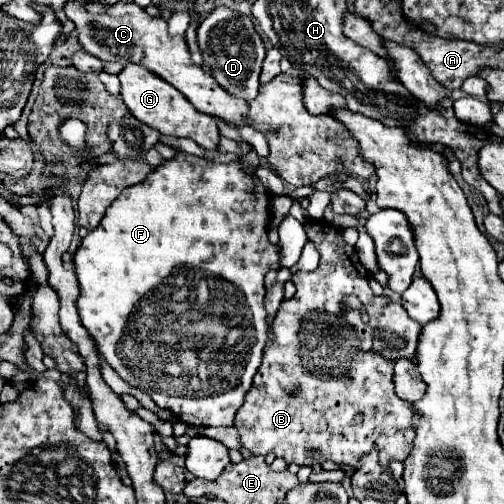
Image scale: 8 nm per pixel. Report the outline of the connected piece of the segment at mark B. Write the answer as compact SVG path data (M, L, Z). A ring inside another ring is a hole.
M312 222L306 224L308 238L314 242L316 250L320 252L320 266L314 272L296 272L292 274L292 282L296 286L296 294L290 300L282 300L274 320L272 332L274 342L272 346L264 348L262 364L254 376L250 392L244 396L244 404L238 410L238 420L234 426L240 432L242 446L248 448L252 454L266 456L274 452L278 458L286 462L294 462L298 466L312 466L318 460L306 458L308 448L316 448L322 452L322 462L332 460L338 464L348 464L356 468L360 458L366 456L372 446L376 444L380 450L380 466L386 468L392 460L404 462L410 454L416 430L414 430L414 408L400 400L394 392L394 360L384 358L380 352L372 350L376 322L382 316L386 304L390 304L388 296L376 296L368 286L368 272L360 264L356 250L342 240L338 228L330 226L328 222ZM356 294L362 302L362 310L344 312L344 300ZM300 330L306 330L306 344L302 344ZM362 412L364 422L356 424L354 416Z

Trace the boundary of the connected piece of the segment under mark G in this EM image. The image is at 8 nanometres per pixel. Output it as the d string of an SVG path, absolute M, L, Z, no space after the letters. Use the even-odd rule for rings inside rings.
M128 64L120 74L118 74L120 82L122 82L122 90L120 96L126 102L128 110L146 126L156 128L158 132L166 134L166 136L176 136L176 138L192 138L194 142L198 142L202 148L206 150L216 150L218 146L218 126L216 122L198 112L188 100L186 96L182 96L180 92L174 92L174 88L170 88L170 84L166 84L166 80L162 80L160 76L156 76L154 72L148 72L146 68L142 68L140 64Z

